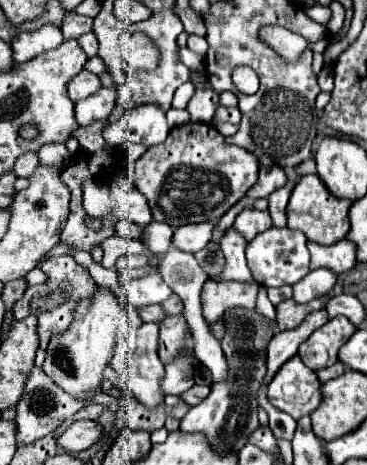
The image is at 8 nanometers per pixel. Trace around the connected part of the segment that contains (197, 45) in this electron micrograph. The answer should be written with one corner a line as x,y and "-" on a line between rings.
189,35
189,41
187,41
187,47
199,55
207,55
207,41
203,37
197,37
197,35

